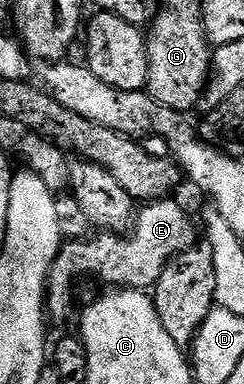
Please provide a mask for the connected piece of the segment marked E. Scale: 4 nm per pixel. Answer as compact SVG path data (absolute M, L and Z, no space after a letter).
M162 199L142 204L135 220L124 235L98 232L86 240L66 240L49 272L47 313L50 318L65 321L73 313L73 288L84 277L94 277L105 287L152 290L166 265L199 241L199 229L193 226L185 209L174 199Z

